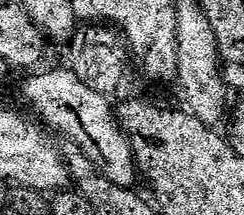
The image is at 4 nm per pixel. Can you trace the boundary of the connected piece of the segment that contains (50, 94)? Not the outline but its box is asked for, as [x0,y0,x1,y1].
[22,67,136,187]

